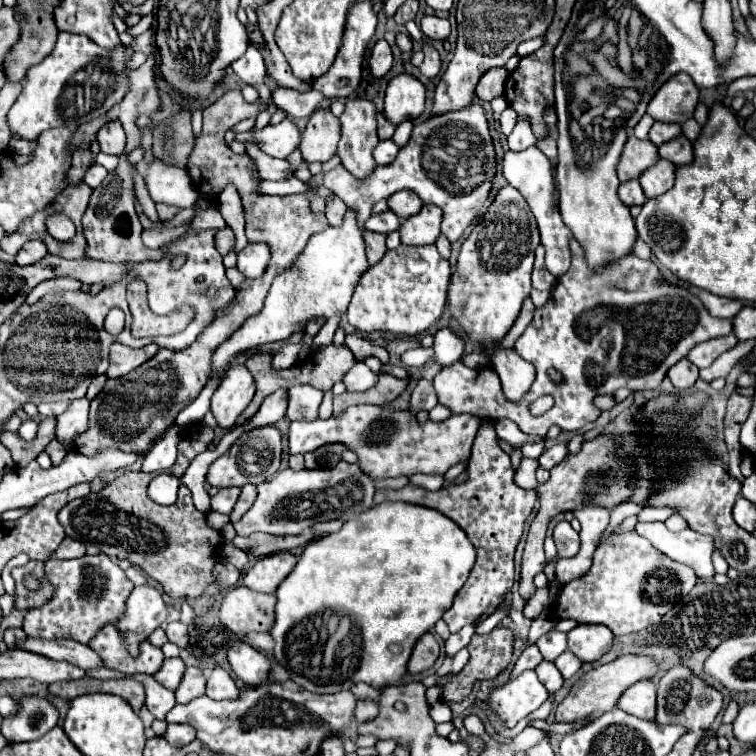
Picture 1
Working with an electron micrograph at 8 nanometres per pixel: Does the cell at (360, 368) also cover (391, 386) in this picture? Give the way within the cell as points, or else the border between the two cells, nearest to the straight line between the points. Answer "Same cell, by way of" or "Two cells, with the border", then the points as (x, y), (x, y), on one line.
Two cells, with the border (346, 392), (362, 393), (363, 391), (367, 391), (367, 389), (371, 389), (371, 387), (374, 387), (379, 382), (379, 379), (386, 374)

